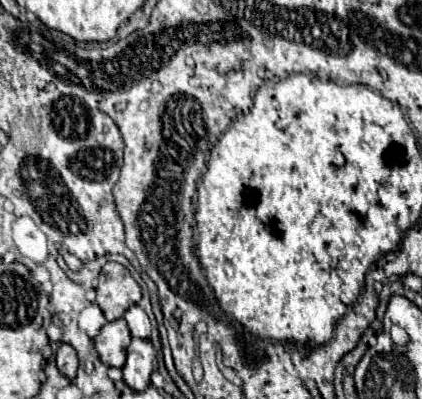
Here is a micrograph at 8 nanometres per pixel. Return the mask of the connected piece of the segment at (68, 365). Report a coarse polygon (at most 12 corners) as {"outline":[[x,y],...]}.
{"outline":[[61,343],[57,351],[57,369],[73,379],[77,375],[77,353]]}

